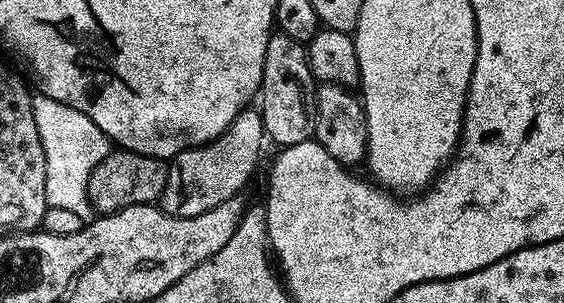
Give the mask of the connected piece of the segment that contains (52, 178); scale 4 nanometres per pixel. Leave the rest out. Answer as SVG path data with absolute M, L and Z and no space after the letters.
M42 94L32 95L33 122L37 122L37 134L45 150L45 198L47 207L57 206L69 210L87 222L92 219L93 209L87 197L87 186L93 170L113 151L112 141L108 140L92 120L81 110L65 106Z

